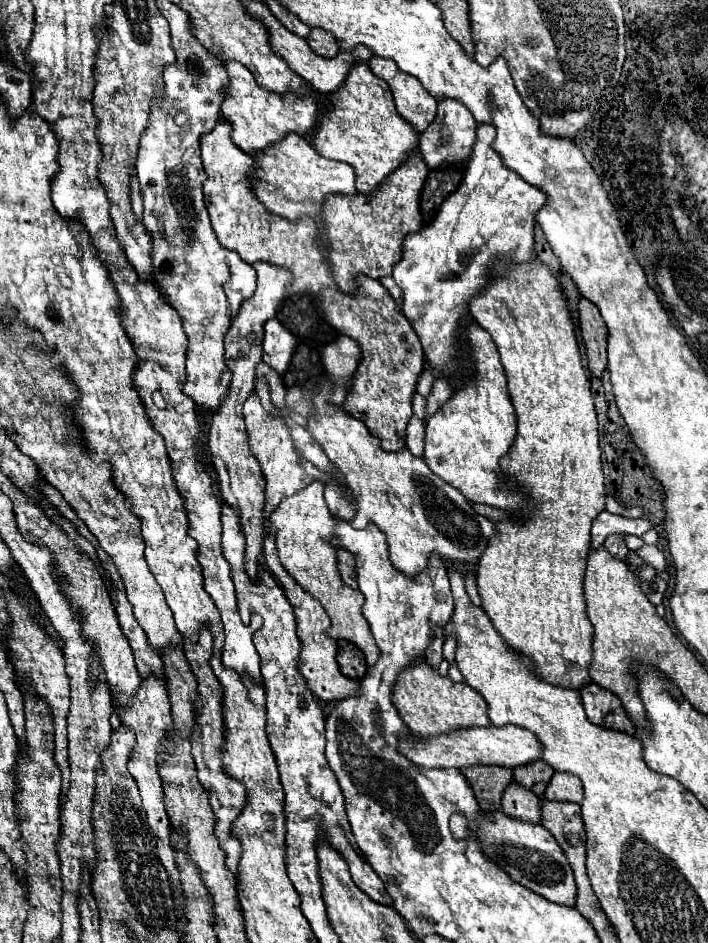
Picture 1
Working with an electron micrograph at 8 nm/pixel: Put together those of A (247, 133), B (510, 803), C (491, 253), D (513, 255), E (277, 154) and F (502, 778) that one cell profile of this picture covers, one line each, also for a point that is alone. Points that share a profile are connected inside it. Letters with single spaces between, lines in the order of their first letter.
A
B
C D
E
F

